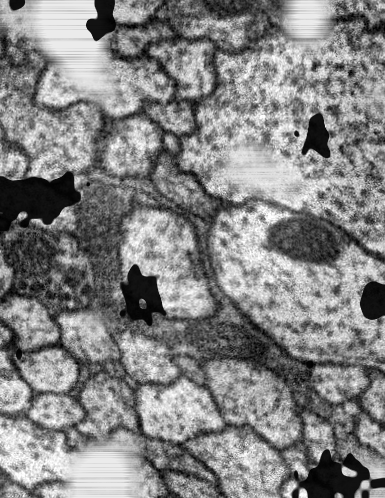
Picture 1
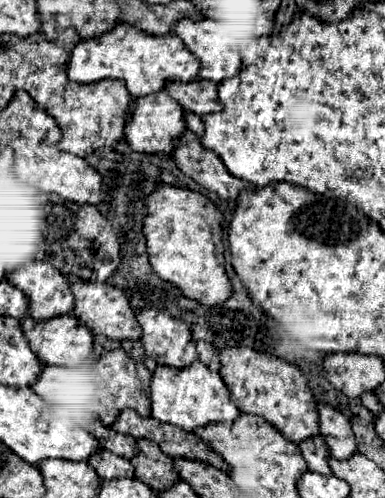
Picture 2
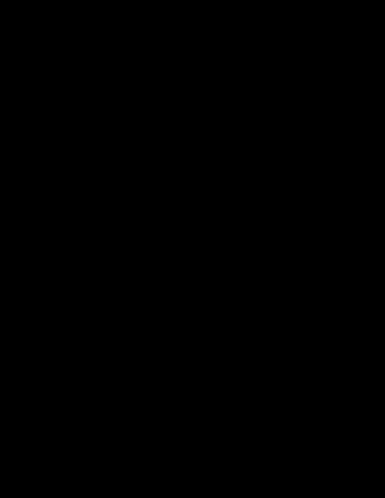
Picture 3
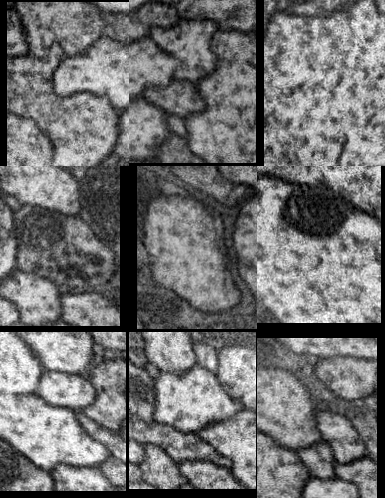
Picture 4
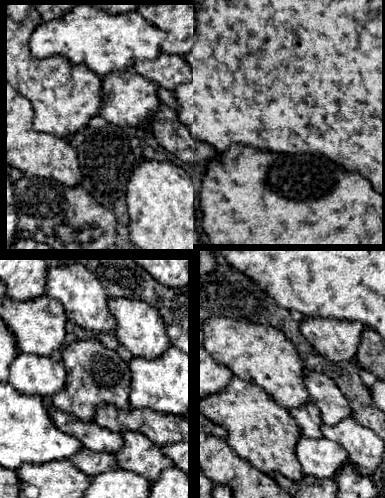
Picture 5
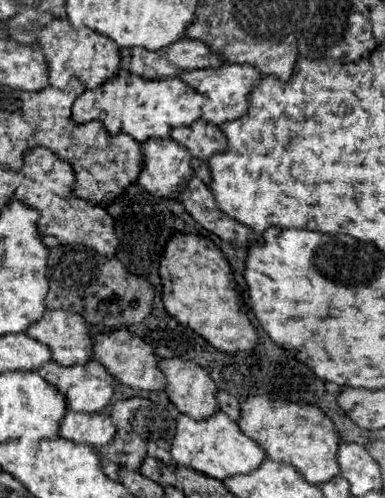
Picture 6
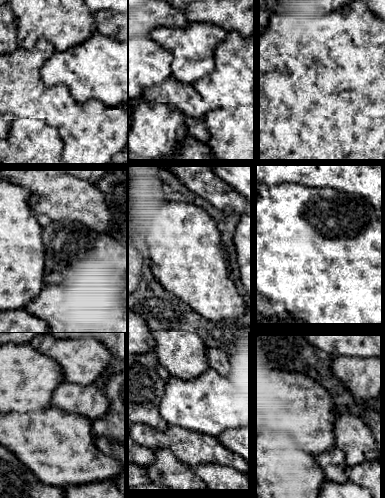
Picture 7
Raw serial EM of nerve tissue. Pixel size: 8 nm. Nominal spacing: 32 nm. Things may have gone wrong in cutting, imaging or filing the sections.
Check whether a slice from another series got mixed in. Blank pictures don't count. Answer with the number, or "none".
none

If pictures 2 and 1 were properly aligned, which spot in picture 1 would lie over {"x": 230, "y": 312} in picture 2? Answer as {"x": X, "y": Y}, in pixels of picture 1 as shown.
{"x": 220, "y": 327}

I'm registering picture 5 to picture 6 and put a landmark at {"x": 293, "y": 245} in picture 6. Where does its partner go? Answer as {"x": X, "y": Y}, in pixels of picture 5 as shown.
{"x": 250, "y": 166}

